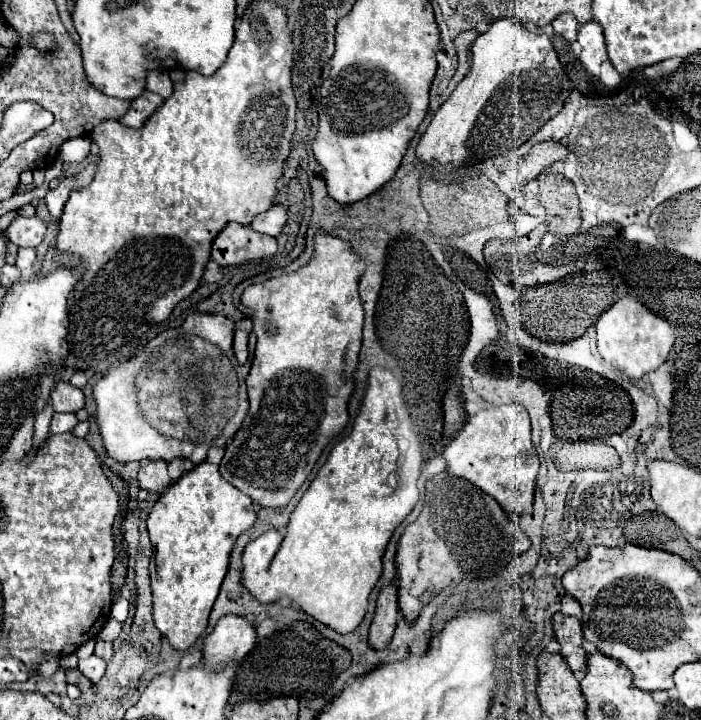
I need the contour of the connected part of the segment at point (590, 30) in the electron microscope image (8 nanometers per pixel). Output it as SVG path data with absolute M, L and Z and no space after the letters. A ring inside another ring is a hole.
M589 21L579 28L577 36L577 45L581 47L579 61L581 61L583 69L587 69L593 77L599 77L599 67L603 61L607 61L607 49L605 49L603 39L605 37L603 37L601 25L597 25L597 21Z

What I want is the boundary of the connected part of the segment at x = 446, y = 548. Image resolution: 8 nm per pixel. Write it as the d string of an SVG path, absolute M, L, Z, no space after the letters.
M439 473L435 479L427 481L425 509L405 529L397 545L395 565L401 615L407 623L413 623L429 603L429 597L461 579L495 575L517 555L527 551L529 545L531 541L527 535L509 519L493 497L465 479Z

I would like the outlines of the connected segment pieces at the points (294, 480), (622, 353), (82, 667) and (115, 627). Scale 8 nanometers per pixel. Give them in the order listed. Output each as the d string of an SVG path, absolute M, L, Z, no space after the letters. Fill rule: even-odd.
M319 231L315 237L315 257L307 265L243 291L241 301L253 309L253 333L257 335L255 359L247 375L251 405L241 429L225 449L219 473L261 507L285 507L309 477L325 445L347 425L347 401L353 393L353 373L359 361L365 319L357 291L365 267L365 261L357 257L347 241Z
M623 297L613 307L609 307L597 321L597 347L603 359L631 379L641 379L645 373L659 369L669 357L675 343L675 329L665 319L649 313L637 299Z
M91 655L87 659L79 661L79 671L91 681L91 683L99 683L99 679L105 673L105 661L101 661L101 657Z
M111 617L111 619L103 625L103 631L97 633L95 639L99 639L99 641L115 641L115 639L119 637L119 633L121 633L121 627L123 627L123 625Z

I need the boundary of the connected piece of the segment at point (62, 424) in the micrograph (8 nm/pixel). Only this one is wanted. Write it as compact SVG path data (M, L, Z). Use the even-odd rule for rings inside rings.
M55 413L51 427L49 427L49 435L53 433L67 433L77 425L77 417L73 413Z

